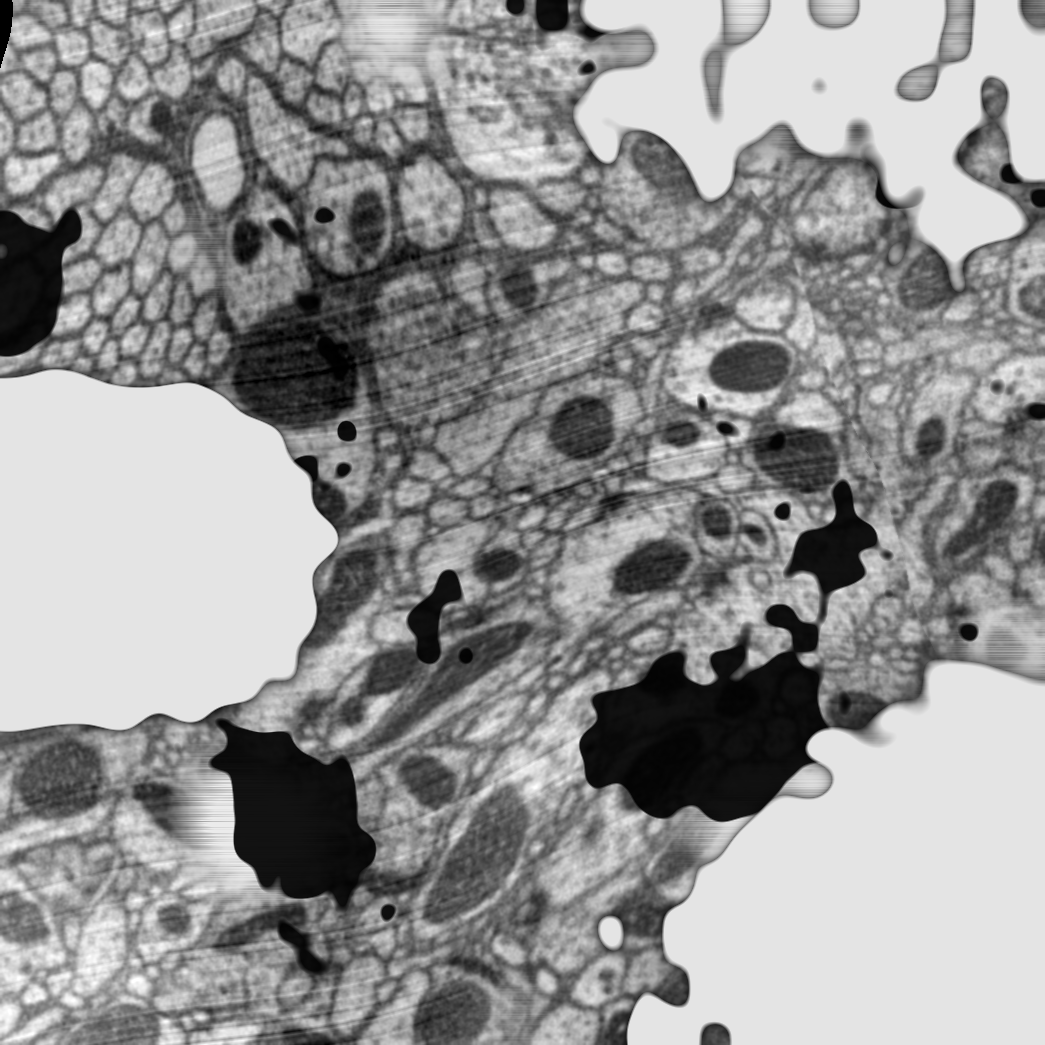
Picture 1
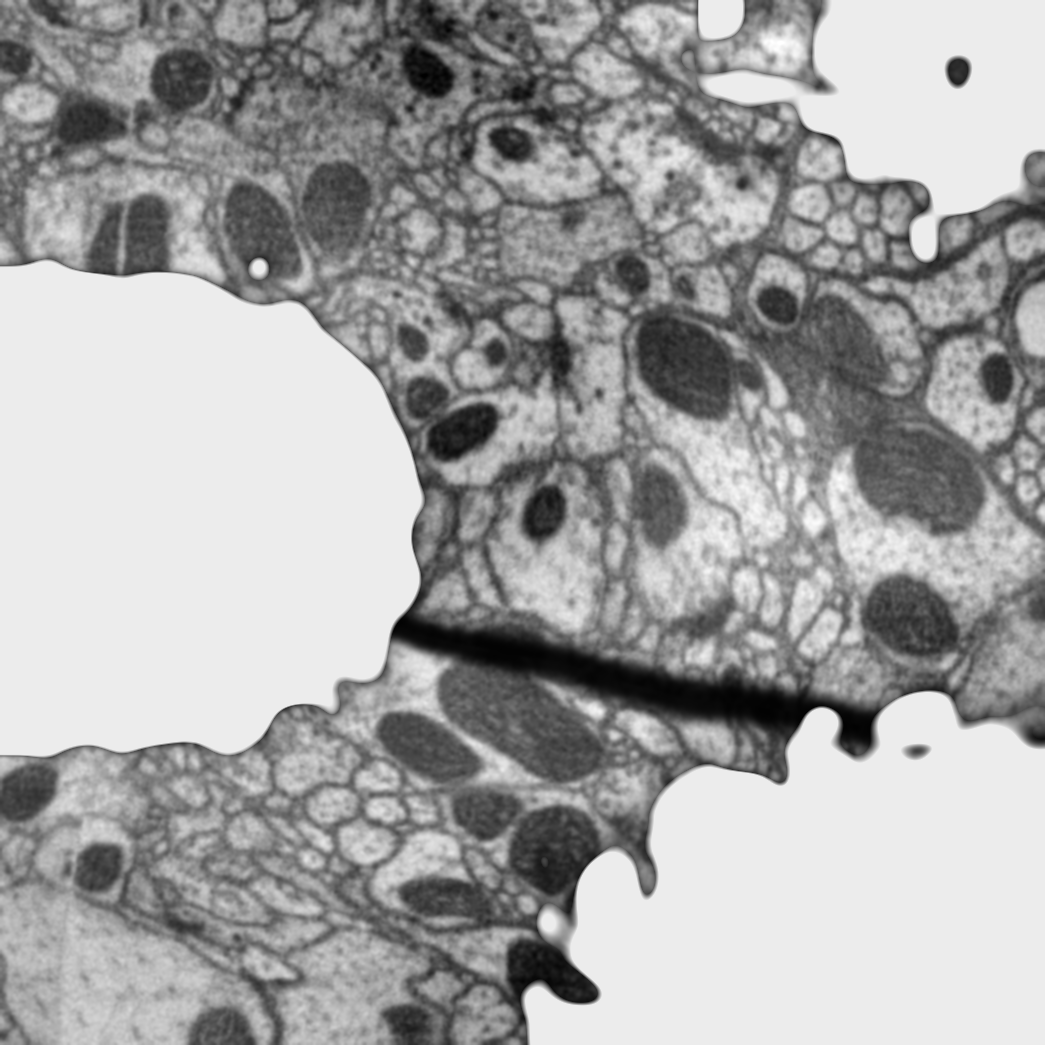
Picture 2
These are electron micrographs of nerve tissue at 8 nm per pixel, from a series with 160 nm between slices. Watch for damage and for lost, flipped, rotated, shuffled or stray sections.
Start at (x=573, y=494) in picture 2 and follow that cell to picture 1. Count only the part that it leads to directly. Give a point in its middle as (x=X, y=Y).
(x=685, y=449)

